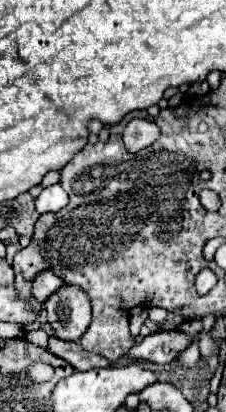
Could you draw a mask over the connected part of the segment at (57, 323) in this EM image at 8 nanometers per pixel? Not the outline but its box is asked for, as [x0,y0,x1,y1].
[45,284,91,342]

